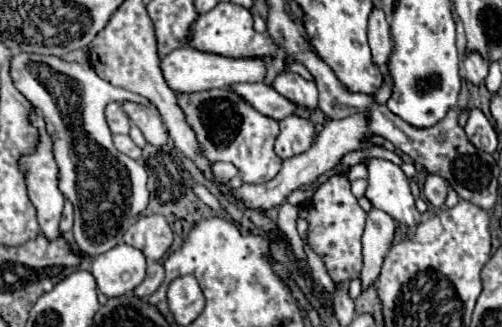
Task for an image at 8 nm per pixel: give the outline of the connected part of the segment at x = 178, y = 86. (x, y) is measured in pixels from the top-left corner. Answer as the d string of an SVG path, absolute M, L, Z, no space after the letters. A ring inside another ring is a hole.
M185 46L173 50L161 60L163 76L175 92L201 92L205 88L223 88L237 82L263 82L267 72L267 62L263 58L225 58L213 52L201 52L197 48Z

